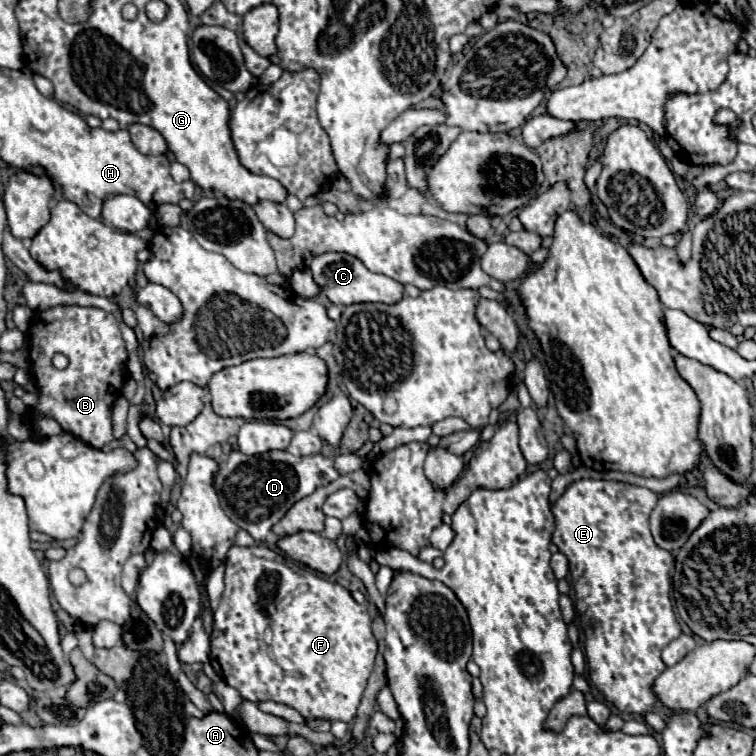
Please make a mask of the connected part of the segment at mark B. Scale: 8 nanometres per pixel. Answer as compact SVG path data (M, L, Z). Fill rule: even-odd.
M53 306L47 312L35 316L27 336L27 354L31 360L31 376L39 388L39 402L23 414L25 422L31 426L33 438L43 438L37 432L35 422L49 416L61 424L61 428L75 438L83 440L93 448L103 448L113 440L111 432L111 410L121 396L123 384L127 380L127 352L125 342L119 336L117 320L101 308L85 306ZM55 352L69 358L65 370L57 370L51 364Z

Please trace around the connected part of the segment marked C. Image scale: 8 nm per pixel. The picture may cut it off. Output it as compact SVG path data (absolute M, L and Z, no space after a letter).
M325 252L317 256L311 262L311 272L315 282L321 286L323 294L333 302L333 304L357 304L357 302L385 302L393 304L403 296L403 284L383 276L369 272L361 260L349 254L339 254L339 252Z

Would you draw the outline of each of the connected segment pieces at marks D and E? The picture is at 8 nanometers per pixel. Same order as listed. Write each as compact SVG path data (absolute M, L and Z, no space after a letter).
M233 450L227 462L215 476L215 490L219 494L225 514L257 542L263 542L271 528L285 516L285 512L315 488L331 484L339 476L333 458L323 454L293 456L287 450L265 452L263 456L247 456Z
M583 478L583 480L575 480L567 486L567 490L563 492L563 496L551 504L551 512L555 518L555 532L553 532L553 544L569 558L569 570L573 576L573 586L575 586L575 608L577 614L581 618L581 626L585 630L585 656L587 656L588 677L592 686L597 688L599 692L605 694L605 698L609 702L613 702L621 712L627 714L645 714L645 710L653 708L657 704L657 696L653 690L653 682L655 678L665 670L665 664L661 660L661 650L673 640L679 638L681 634L681 626L677 622L677 616L673 612L673 604L671 604L671 576L669 572L675 566L675 560L671 556L671 552L659 548L649 532L649 514L657 504L657 494L641 488L641 486L633 486L633 484L623 484L623 482L611 482L611 480L591 480L591 478Z

